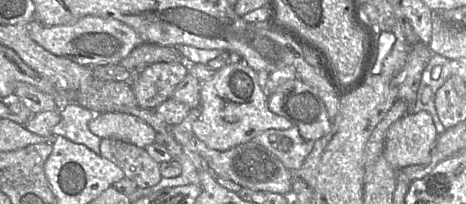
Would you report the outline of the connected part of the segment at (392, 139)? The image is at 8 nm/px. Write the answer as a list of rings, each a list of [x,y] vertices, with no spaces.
[[[406,113],[387,130],[383,155],[395,170],[429,161],[438,138],[431,114]]]

